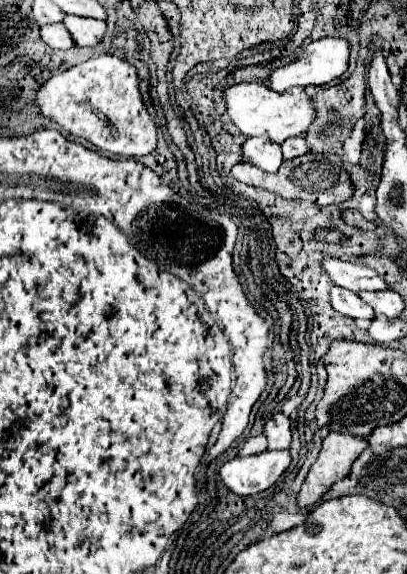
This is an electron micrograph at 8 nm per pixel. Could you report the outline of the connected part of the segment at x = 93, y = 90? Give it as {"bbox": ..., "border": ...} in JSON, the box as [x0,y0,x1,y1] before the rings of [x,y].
{"bbox":[36,55,156,157],"border":[[[116,55],[88,59],[60,75],[54,75],[36,93],[42,115],[56,121],[66,133],[90,141],[112,157],[142,157],[156,149],[156,125],[148,115],[136,69]]]}

